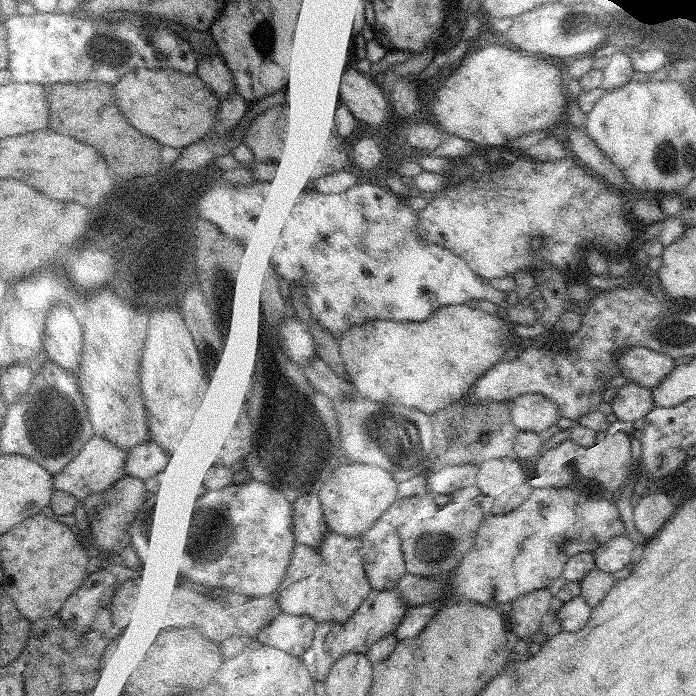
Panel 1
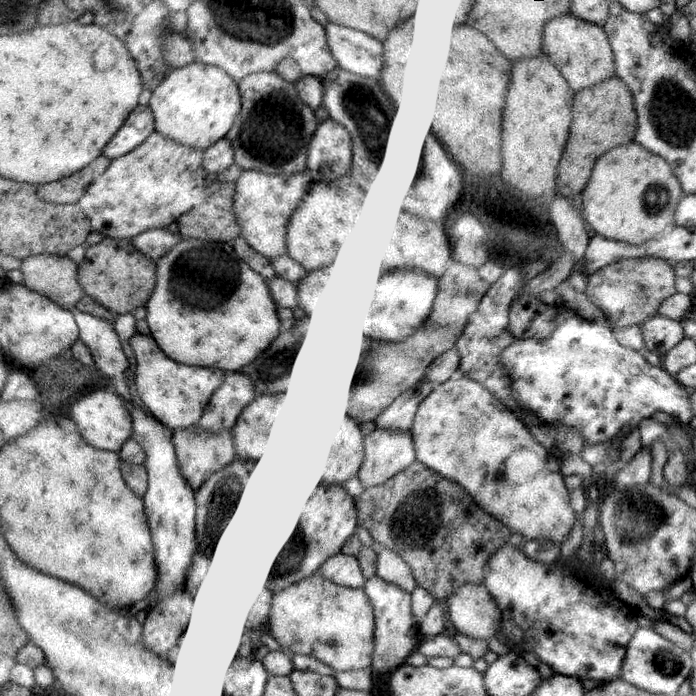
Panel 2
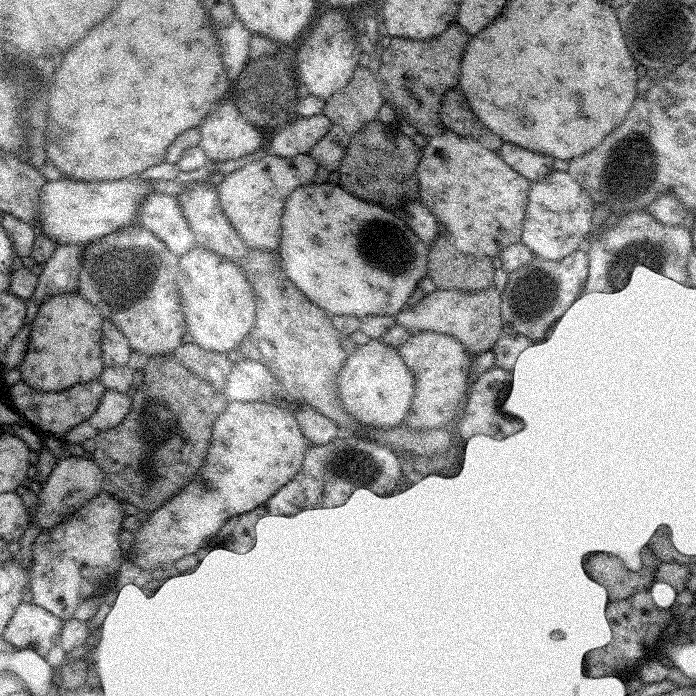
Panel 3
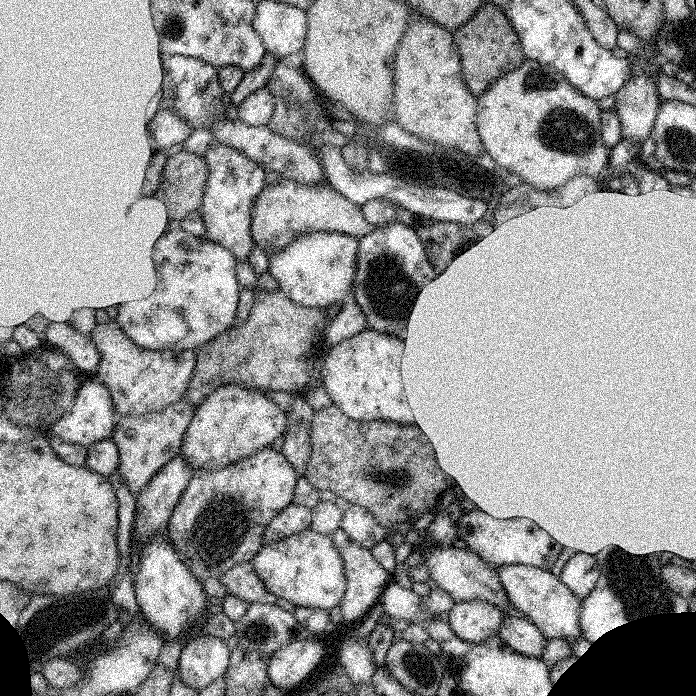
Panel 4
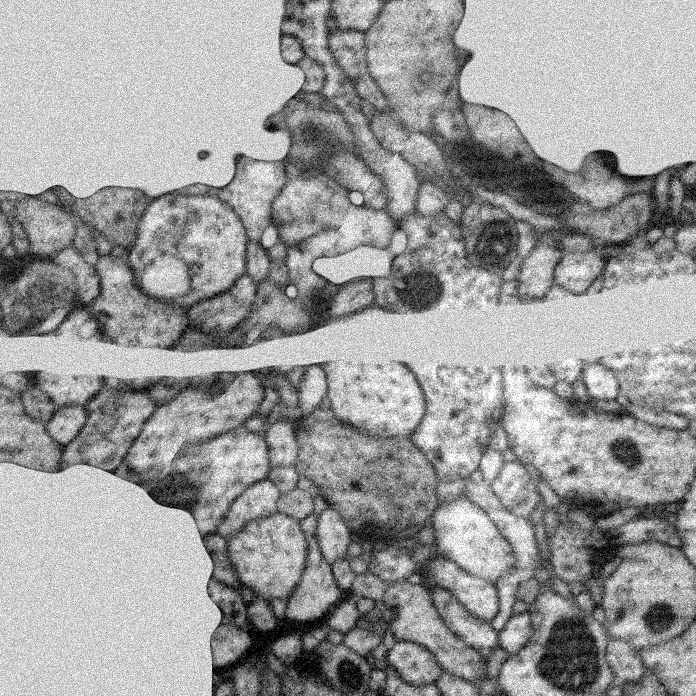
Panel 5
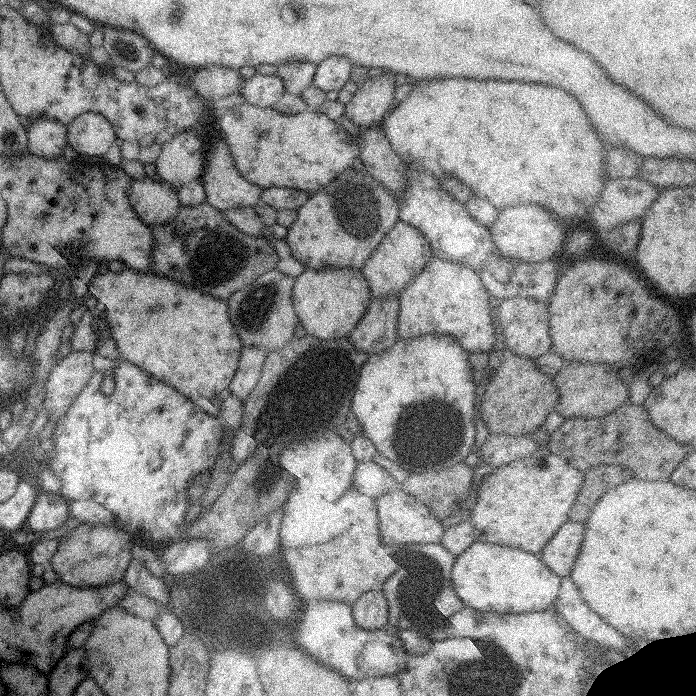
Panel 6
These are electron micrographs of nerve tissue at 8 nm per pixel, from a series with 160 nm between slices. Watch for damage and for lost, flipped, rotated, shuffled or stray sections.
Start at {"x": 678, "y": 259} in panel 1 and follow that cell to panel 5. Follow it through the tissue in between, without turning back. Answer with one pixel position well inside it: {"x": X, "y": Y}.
{"x": 517, "y": 636}

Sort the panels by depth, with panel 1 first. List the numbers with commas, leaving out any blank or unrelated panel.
1, 6, 2, 3, 4, 5

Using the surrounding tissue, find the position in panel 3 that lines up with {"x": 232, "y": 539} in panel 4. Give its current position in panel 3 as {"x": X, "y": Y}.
{"x": 96, "y": 288}

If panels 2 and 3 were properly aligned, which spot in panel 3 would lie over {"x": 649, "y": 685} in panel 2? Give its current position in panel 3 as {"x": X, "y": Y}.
{"x": 10, "y": 629}

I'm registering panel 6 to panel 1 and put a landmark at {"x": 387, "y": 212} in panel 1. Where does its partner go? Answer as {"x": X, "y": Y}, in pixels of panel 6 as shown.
{"x": 90, "y": 466}

